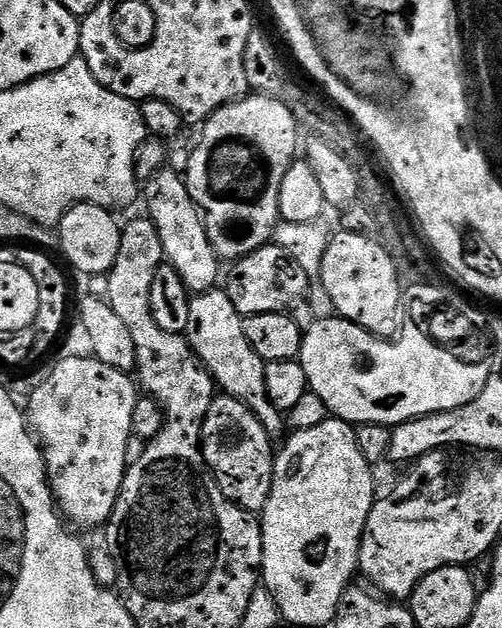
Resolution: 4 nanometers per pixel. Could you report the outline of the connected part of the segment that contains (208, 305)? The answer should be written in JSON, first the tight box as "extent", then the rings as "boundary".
{"extent":[187,289,268,405],"boundary":[[[214,289],[197,293],[189,300],[191,305],[191,321],[187,338],[193,351],[201,358],[205,368],[213,374],[213,382],[224,394],[233,395],[250,405],[268,404],[267,381],[265,380],[264,359],[251,349],[251,341],[247,341],[245,319],[231,305],[228,290]]]}

